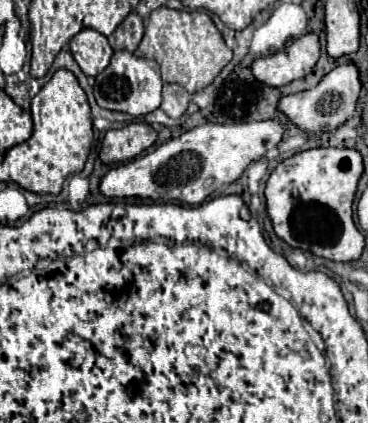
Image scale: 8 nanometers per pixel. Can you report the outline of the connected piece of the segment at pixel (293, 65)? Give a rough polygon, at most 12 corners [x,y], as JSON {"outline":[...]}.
{"outline":[[306,33],[286,49],[258,57],[250,69],[260,83],[284,87],[306,77],[320,55]]}

